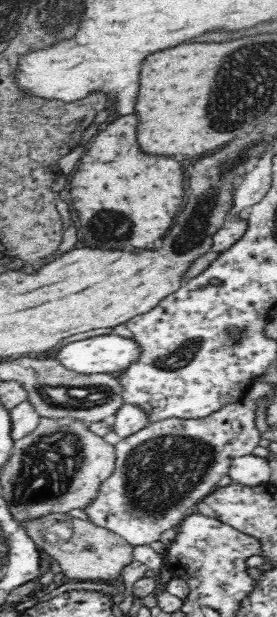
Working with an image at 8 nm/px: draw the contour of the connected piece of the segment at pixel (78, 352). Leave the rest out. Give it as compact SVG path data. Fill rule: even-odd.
M115 334L100 335L99 337L83 338L64 347L58 347L52 352L55 358L71 371L91 375L93 373L107 373L119 375L129 369L141 357L141 345L133 337L121 337Z

